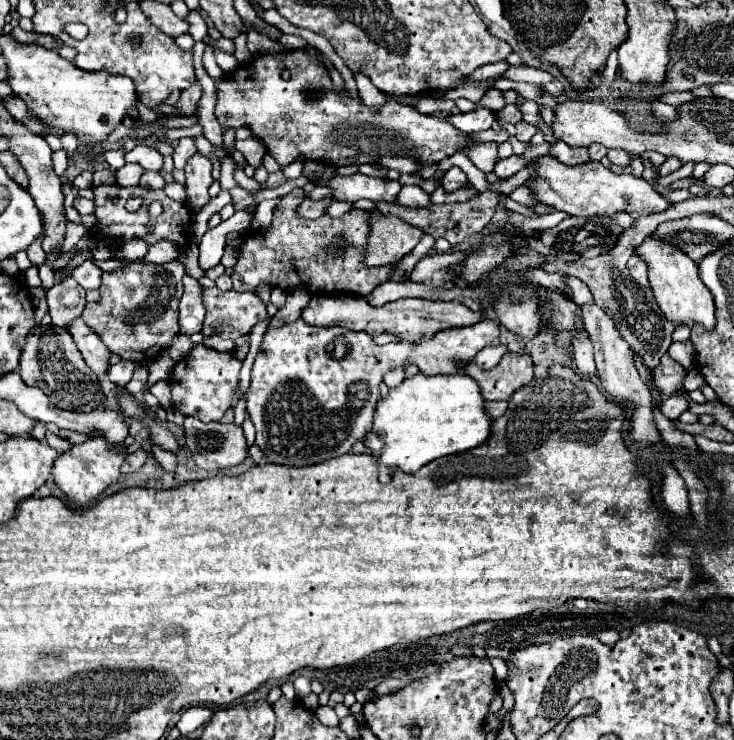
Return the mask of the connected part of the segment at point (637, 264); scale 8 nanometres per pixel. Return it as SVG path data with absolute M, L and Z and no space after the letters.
M633 255L631 259L629 259L629 271L631 271L631 277L633 277L633 281L635 283L639 283L639 285L643 285L643 287L647 287L647 277L645 277L645 271L647 271L647 267L645 267L645 263L643 261L639 261L639 257L637 255Z

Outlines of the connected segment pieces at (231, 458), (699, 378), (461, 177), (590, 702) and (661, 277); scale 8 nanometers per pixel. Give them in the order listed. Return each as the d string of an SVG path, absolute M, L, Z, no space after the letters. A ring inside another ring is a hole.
M185 417L185 445L193 455L197 467L205 471L229 469L247 457L247 443L243 429L235 423L223 425L201 423L195 417Z
M698 368L688 370L687 376L684 381L684 386L688 392L698 390L702 385L706 383L704 376Z
M453 167L453 169L449 169L449 171L445 173L445 177L443 177L443 181L441 181L441 187L445 189L445 193L453 193L453 191L465 187L467 183L469 183L469 181L467 181L466 174L459 169L459 167Z
M583 699L579 701L567 715L567 723L571 723L577 717L585 717L585 715L593 715L599 709L599 703L595 699Z
M649 235L639 247L635 247L635 253L647 263L649 267L649 283L655 293L655 299L659 301L663 313L675 321L675 325L681 323L701 323L709 331L715 327L715 303L711 291L703 285L699 279L699 269L693 259L689 259L681 249L675 249L673 245L665 243L659 237Z

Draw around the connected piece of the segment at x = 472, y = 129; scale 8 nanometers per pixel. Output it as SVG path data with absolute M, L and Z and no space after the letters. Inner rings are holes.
M477 109L469 113L451 115L447 117L447 121L451 121L451 125L455 125L457 129L463 129L463 133L479 133L479 131L491 129L495 115L489 109Z

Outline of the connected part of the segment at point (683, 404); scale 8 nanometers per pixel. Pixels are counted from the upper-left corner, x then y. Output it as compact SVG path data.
M667 397L663 403L663 413L667 413L667 417L677 419L683 411L689 409L689 401L685 397Z

